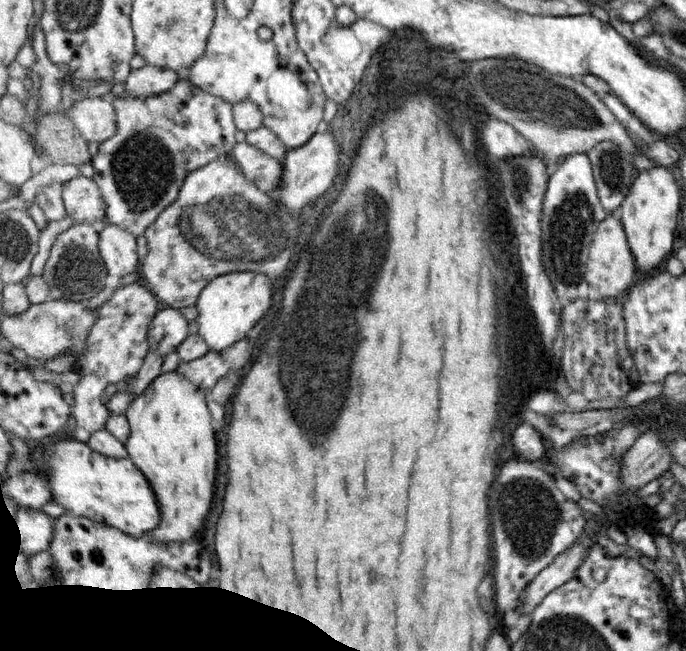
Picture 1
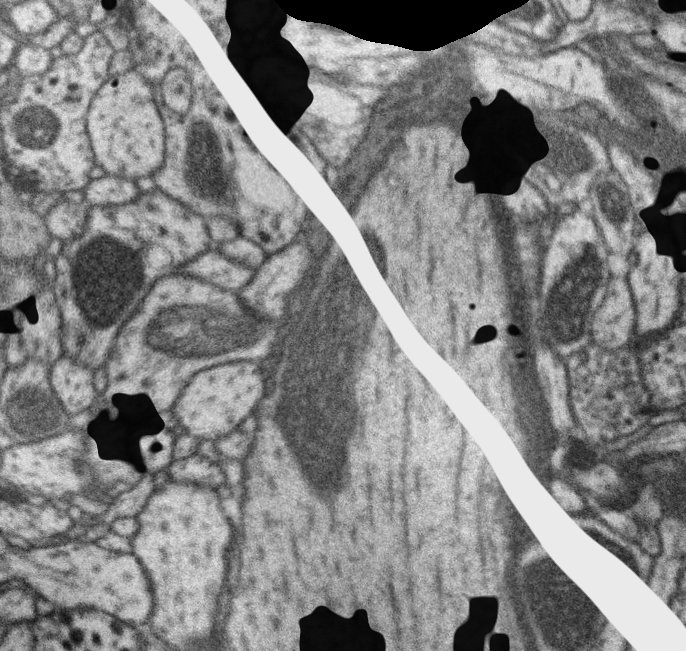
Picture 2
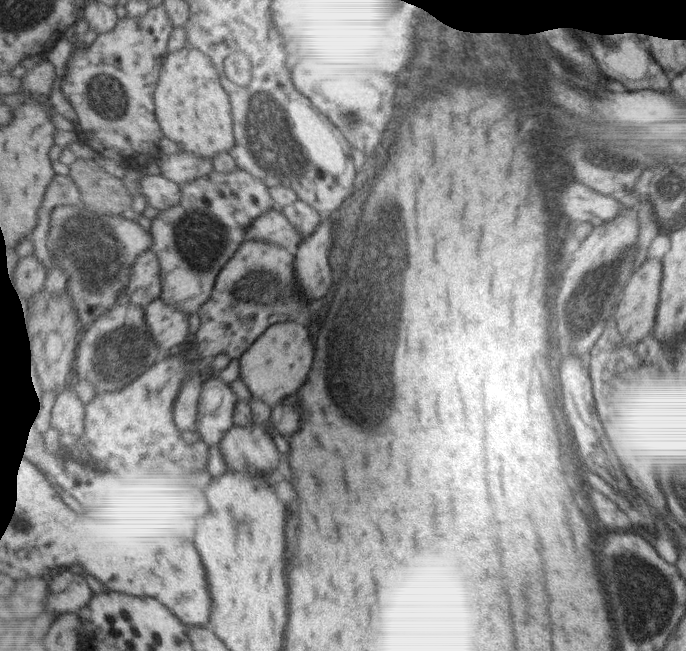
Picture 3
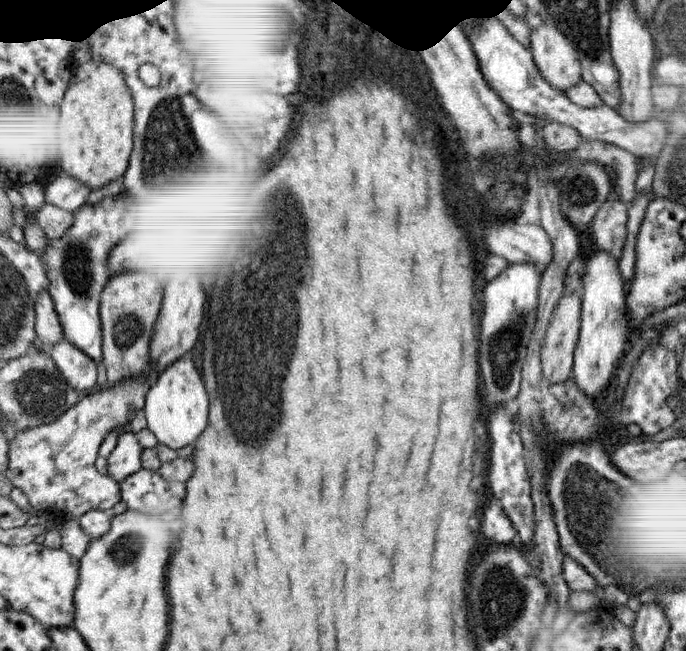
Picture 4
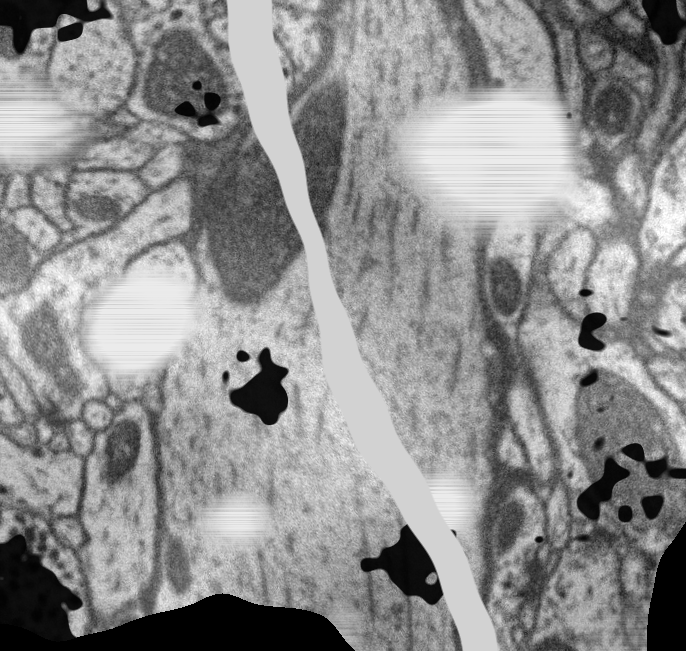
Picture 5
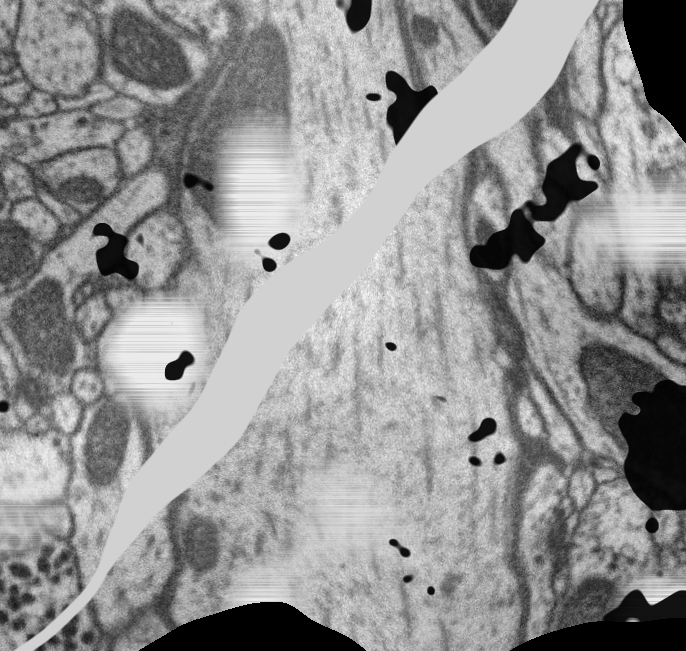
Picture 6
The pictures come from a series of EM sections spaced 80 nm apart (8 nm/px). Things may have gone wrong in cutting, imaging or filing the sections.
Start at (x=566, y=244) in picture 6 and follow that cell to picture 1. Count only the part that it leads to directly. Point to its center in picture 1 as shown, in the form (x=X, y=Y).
(x=612, y=269)

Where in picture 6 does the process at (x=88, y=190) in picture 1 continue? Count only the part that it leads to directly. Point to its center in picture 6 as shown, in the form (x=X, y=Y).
(x=19, y=177)

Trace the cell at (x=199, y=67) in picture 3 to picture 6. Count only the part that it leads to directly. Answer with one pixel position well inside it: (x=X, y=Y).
(x=59, y=48)

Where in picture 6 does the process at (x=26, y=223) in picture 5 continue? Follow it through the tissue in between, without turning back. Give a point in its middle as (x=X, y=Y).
(x=32, y=215)

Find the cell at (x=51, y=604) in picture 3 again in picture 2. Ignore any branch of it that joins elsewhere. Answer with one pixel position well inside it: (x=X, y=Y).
(x=16, y=606)

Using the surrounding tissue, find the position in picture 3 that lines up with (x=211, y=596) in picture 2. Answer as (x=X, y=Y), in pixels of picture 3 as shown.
(x=277, y=598)

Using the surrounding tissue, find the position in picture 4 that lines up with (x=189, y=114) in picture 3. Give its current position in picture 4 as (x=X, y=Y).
(x=92, y=124)

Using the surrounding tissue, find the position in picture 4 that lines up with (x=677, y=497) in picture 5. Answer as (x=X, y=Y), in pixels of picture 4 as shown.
(x=678, y=571)

